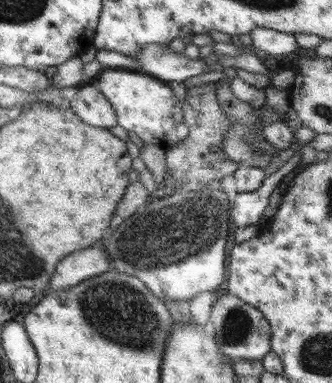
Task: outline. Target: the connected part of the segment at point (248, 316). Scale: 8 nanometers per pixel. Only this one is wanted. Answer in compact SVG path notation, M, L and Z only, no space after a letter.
M230 291L215 296L210 312L210 320L215 328L215 337L220 350L233 360L261 360L271 351L271 326L267 318L257 308L239 299Z

